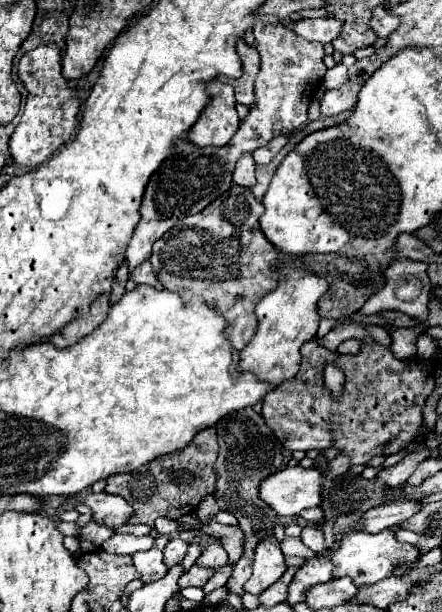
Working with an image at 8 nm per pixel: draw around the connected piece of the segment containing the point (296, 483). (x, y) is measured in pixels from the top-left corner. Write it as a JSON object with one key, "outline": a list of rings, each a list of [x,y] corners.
{"outline":[[[285,468],[261,484],[261,498],[279,516],[299,516],[301,510],[321,504],[323,480],[317,468]]]}

